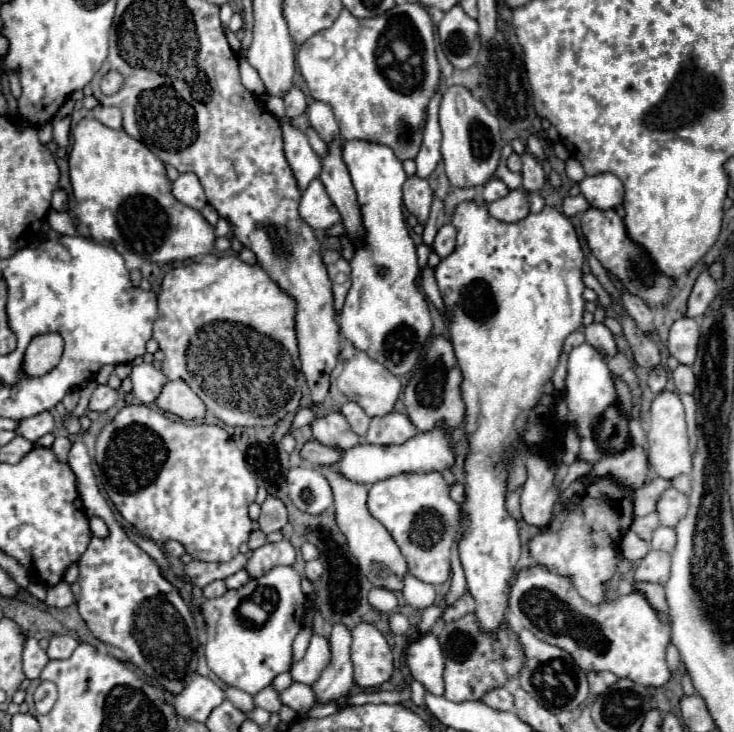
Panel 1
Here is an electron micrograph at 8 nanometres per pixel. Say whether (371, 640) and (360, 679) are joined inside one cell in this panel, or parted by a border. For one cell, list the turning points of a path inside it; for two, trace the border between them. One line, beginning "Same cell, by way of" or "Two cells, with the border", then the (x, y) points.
Same cell, by way of (362, 658)

